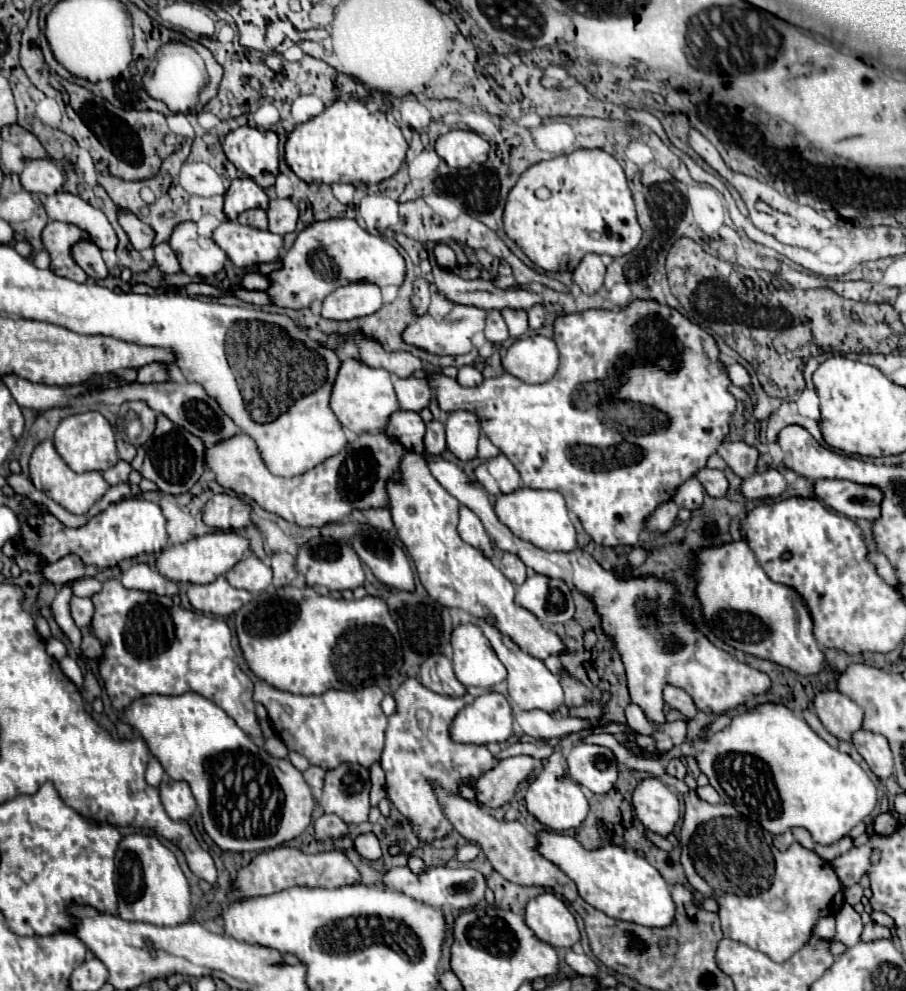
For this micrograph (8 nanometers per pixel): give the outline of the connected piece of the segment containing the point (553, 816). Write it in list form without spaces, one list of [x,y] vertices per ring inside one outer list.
[[[609,721],[602,723],[595,727],[583,729],[579,732],[570,734],[565,738],[554,738],[551,742],[545,742],[545,744],[553,745],[554,755],[548,759],[548,767],[544,767],[544,771],[530,783],[528,791],[526,791],[526,807],[528,811],[546,827],[546,829],[552,829],[552,831],[566,831],[566,829],[574,829],[574,827],[580,827],[582,821],[586,819],[588,815],[588,801],[580,789],[580,785],[570,779],[567,772],[567,759],[568,753],[578,743],[582,742],[582,736],[590,736],[592,734],[629,734],[627,726],[615,722]]]

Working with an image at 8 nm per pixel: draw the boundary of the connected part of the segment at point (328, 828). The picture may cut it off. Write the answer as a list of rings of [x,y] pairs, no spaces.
[[[320,815],[316,819],[316,839],[338,839],[348,833],[348,825],[338,815]]]

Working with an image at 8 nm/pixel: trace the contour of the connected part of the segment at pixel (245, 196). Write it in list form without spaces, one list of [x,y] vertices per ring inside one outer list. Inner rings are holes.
[[[244,177],[244,179],[234,179],[230,189],[226,191],[226,201],[224,201],[224,213],[228,219],[236,219],[242,211],[248,211],[248,209],[266,209],[268,207],[268,195],[264,193],[264,189]]]

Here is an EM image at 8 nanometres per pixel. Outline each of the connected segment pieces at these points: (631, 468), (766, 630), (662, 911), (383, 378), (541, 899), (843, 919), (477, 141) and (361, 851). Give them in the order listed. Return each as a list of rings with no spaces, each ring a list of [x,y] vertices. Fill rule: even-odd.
[[[636,299],[632,305],[628,305],[622,311],[604,311],[604,309],[590,309],[584,313],[572,313],[572,315],[564,315],[558,317],[554,323],[554,341],[558,345],[560,351],[560,367],[556,371],[556,375],[542,383],[542,385],[530,385],[530,387],[518,387],[518,379],[510,373],[502,373],[498,377],[492,379],[484,379],[482,385],[466,389],[460,387],[456,383],[456,379],[450,379],[446,375],[440,373],[432,373],[432,391],[440,403],[440,409],[444,411],[458,411],[458,409],[466,409],[466,411],[476,411],[476,415],[480,415],[480,419],[484,419],[484,433],[488,435],[488,439],[512,461],[512,465],[518,469],[524,487],[532,487],[532,489],[554,489],[558,493],[564,495],[566,505],[572,513],[578,515],[578,519],[582,521],[586,533],[594,539],[594,543],[598,545],[606,545],[606,547],[616,547],[616,545],[636,545],[640,539],[640,533],[644,529],[644,521],[646,517],[650,517],[654,513],[654,509],[662,503],[662,501],[670,501],[676,493],[676,489],[690,477],[694,477],[700,469],[706,467],[706,461],[710,455],[714,455],[718,451],[718,447],[724,443],[728,431],[730,431],[730,423],[732,423],[732,415],[736,411],[736,399],[734,395],[728,391],[728,387],[732,385],[728,371],[724,367],[724,363],[718,359],[720,351],[718,345],[714,341],[712,335],[708,335],[704,329],[700,329],[698,325],[694,325],[692,321],[688,321],[682,313],[678,313],[676,309],[656,303],[656,301],[640,301]],[[640,367],[644,373],[656,375],[654,379],[650,377],[650,385],[634,385],[632,379],[634,377],[624,377],[626,369],[636,369]]]
[[[744,539],[716,549],[702,549],[696,555],[696,563],[696,593],[708,625],[720,639],[724,637],[734,649],[774,661],[804,677],[824,669],[826,657],[816,643],[812,633],[814,621],[802,597],[792,587],[774,583]]]
[[[542,831],[536,837],[540,839],[540,853],[546,859],[554,861],[578,885],[580,897],[592,907],[604,911],[608,917],[632,921],[646,927],[672,925],[676,905],[670,895],[670,885],[644,857],[638,857],[634,851],[616,845],[586,851],[574,837],[550,831]]]
[[[342,346],[339,351],[339,357],[346,359],[338,371],[334,389],[332,389],[332,399],[330,399],[330,407],[336,413],[336,417],[340,419],[340,423],[354,431],[354,433],[362,433],[362,431],[384,431],[388,425],[388,419],[394,411],[400,409],[394,387],[392,387],[392,375],[386,369],[376,369],[376,367],[368,367],[366,363],[358,361],[358,348],[354,346]]]
[[[542,893],[530,899],[524,921],[540,941],[556,949],[570,949],[576,941],[580,941],[574,915],[554,893]]]
[[[844,903],[844,907],[836,913],[836,941],[842,941],[846,947],[852,947],[860,941],[862,933],[862,919],[854,911],[852,905]]]
[[[450,131],[436,139],[436,153],[450,167],[470,167],[472,163],[484,163],[488,149],[488,141],[474,131]]]
[[[360,833],[354,839],[354,847],[356,847],[358,855],[362,855],[366,859],[378,859],[380,857],[380,843],[378,843],[378,837],[374,833]]]

